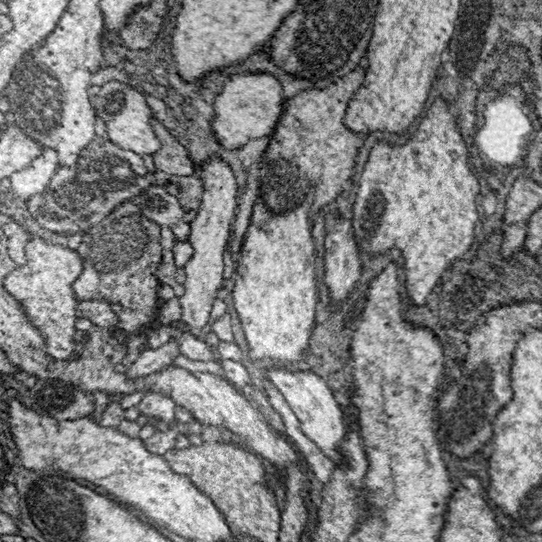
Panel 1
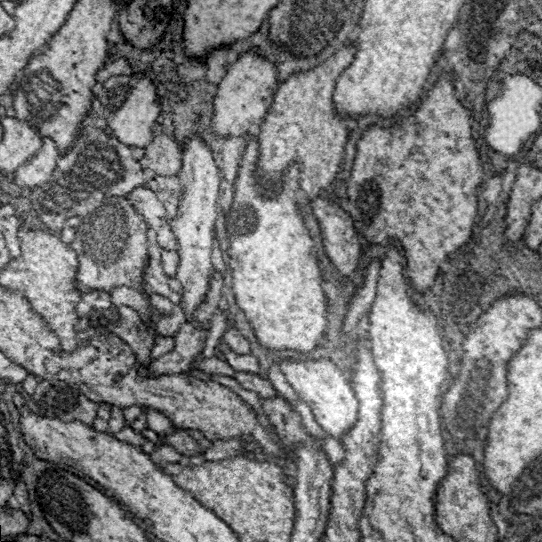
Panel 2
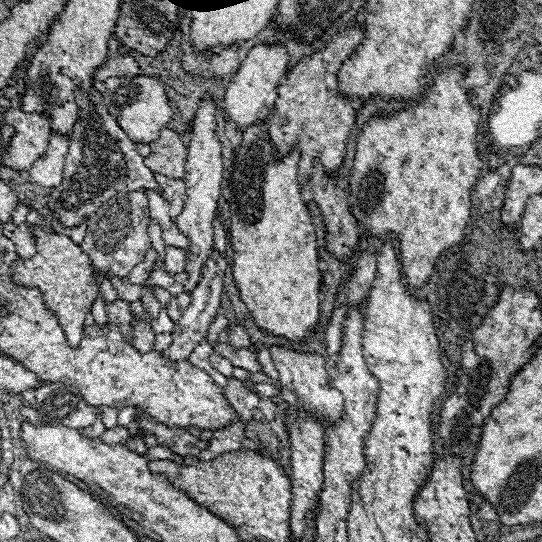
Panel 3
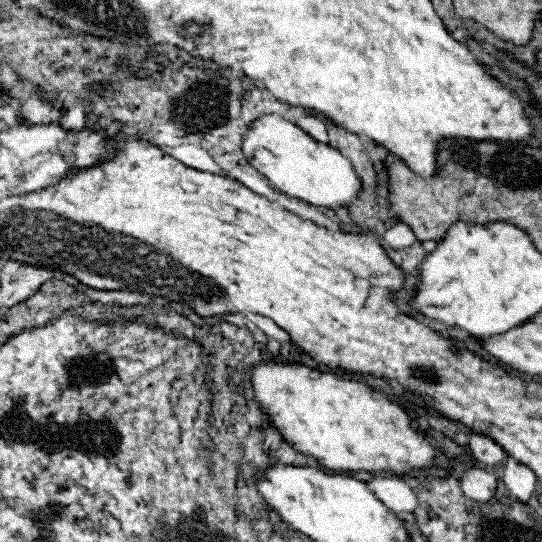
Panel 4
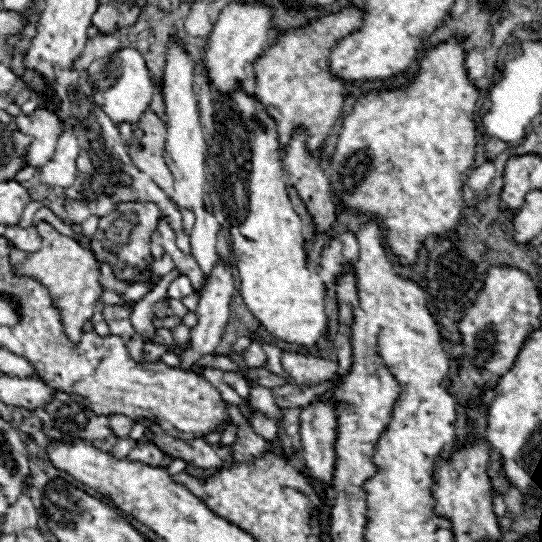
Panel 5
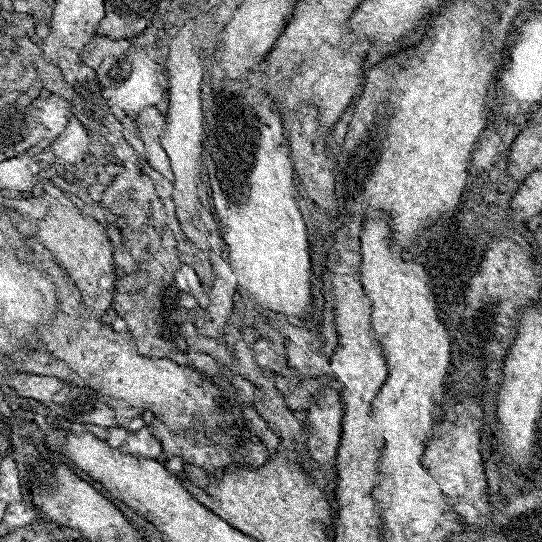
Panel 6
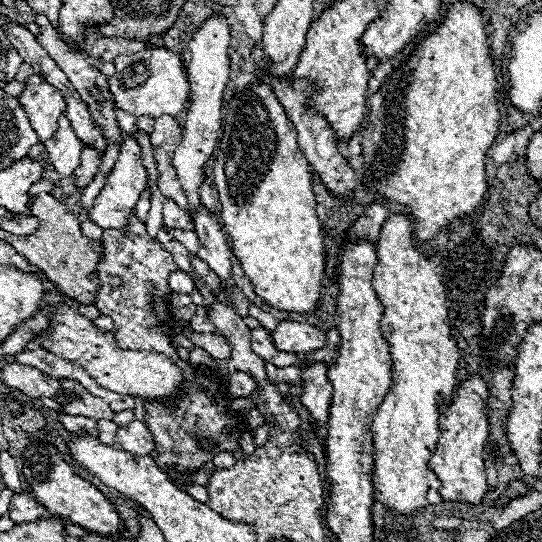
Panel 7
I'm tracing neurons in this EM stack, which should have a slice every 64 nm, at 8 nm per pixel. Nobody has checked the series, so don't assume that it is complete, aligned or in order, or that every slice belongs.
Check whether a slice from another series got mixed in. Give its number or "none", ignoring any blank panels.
4

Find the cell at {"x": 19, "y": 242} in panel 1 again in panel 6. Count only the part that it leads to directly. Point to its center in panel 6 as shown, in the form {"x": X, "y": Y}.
{"x": 30, "y": 208}

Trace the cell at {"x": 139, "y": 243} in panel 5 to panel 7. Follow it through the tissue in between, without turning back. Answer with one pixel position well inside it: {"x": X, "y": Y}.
{"x": 113, "y": 209}

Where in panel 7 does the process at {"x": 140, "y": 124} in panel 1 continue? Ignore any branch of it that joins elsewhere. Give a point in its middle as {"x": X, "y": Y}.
{"x": 154, "y": 83}

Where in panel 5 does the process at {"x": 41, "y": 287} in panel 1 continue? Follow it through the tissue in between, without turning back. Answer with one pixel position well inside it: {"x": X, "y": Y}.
{"x": 71, "y": 273}

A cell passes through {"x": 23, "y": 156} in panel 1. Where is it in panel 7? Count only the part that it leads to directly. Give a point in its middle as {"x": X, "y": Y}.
{"x": 43, "y": 104}

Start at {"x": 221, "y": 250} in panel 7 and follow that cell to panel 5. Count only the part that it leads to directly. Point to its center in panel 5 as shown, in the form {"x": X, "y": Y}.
{"x": 213, "y": 311}

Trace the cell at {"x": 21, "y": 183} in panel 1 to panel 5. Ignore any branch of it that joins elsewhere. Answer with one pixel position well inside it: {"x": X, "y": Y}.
{"x": 59, "y": 172}

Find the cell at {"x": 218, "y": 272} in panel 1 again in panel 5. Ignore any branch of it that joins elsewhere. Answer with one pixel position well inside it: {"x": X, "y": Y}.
{"x": 185, "y": 158}

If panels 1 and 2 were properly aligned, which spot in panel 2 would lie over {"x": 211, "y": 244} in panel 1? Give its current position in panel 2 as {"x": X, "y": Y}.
{"x": 196, "y": 247}

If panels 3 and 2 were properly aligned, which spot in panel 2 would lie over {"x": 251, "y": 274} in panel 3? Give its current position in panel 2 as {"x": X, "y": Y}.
{"x": 253, "y": 282}

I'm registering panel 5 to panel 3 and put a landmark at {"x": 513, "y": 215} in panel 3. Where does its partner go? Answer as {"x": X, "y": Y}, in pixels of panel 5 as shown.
{"x": 506, "y": 216}

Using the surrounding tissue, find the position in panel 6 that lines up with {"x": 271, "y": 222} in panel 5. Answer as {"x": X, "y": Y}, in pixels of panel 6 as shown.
{"x": 273, "y": 218}

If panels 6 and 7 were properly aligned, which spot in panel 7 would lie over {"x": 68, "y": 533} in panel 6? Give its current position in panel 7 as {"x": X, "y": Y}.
{"x": 69, "y": 530}

